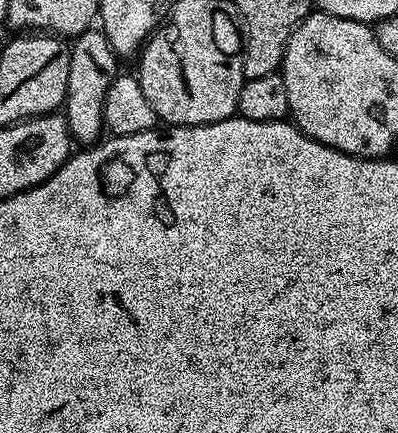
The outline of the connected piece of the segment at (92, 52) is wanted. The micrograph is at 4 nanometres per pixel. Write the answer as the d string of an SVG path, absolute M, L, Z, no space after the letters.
M91 26L86 32L73 37L68 66L68 86L64 101L64 115L70 127L71 137L79 140L79 145L86 146L97 141L103 135L104 98L110 89L110 83L119 75L119 57L114 55L105 34L97 27Z

